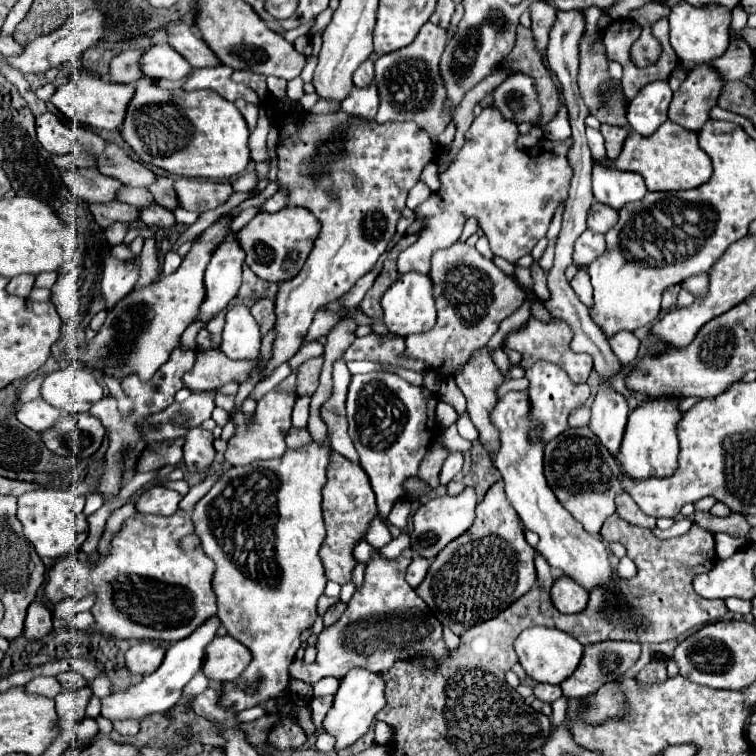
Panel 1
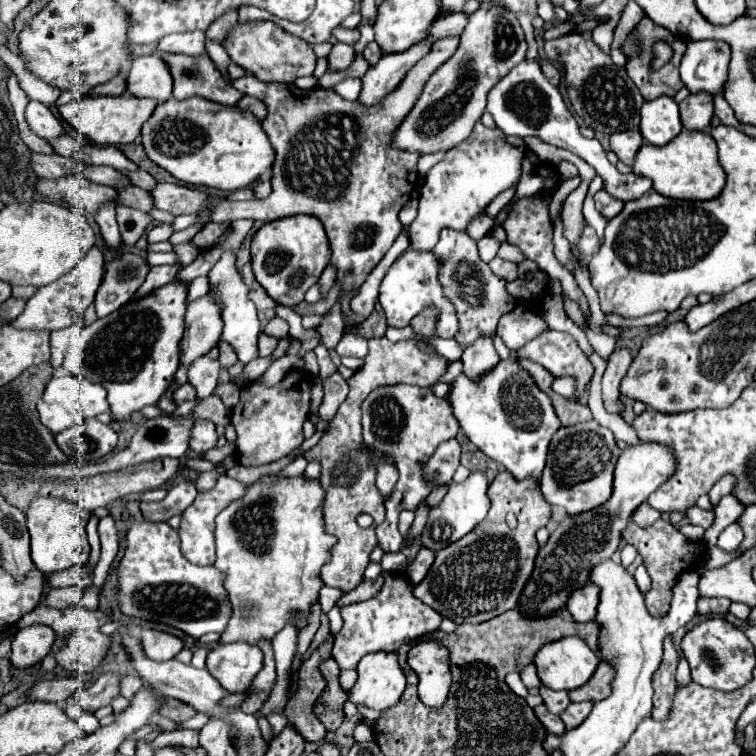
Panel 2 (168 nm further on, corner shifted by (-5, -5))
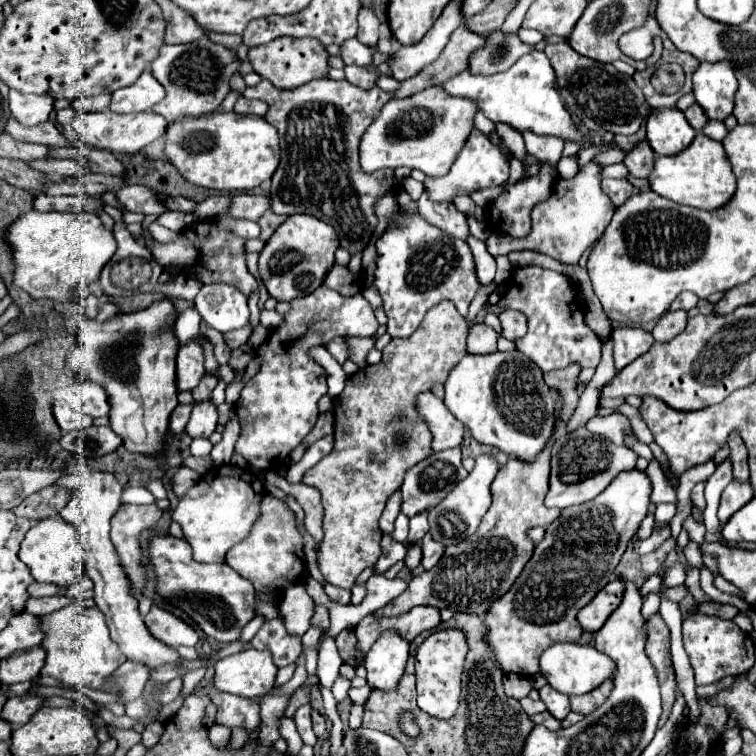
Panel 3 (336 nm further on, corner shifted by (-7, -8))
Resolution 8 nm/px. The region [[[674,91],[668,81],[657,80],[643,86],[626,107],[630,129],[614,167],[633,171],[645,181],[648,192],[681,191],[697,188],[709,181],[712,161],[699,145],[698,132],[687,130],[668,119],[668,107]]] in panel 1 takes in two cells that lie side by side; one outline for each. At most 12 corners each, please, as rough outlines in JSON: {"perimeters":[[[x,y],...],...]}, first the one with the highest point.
{"perimeters":[[[668,81],[643,86],[626,107],[628,128],[650,136],[668,120]],[[669,119],[650,136],[630,130],[614,167],[648,192],[709,181],[698,132]]]}

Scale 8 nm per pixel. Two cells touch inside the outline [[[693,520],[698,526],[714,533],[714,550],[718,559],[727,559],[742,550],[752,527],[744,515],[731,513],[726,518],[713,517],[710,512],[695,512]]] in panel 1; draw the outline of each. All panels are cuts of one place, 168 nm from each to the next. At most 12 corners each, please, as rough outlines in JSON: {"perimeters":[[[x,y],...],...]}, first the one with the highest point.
{"perimeters":[[[695,512],[693,520],[712,533],[747,538],[752,527],[744,515],[726,518]],[[714,533],[718,559],[727,559],[749,543],[725,533]]]}

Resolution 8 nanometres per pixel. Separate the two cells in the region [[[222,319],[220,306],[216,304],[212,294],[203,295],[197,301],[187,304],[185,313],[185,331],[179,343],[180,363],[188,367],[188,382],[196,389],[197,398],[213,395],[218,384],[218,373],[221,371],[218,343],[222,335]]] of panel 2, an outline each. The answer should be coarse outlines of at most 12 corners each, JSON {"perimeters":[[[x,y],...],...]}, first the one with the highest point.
{"perimeters":[[[212,294],[187,304],[180,363],[190,368],[222,335]],[[218,346],[190,366],[198,399],[213,395],[220,371]]]}

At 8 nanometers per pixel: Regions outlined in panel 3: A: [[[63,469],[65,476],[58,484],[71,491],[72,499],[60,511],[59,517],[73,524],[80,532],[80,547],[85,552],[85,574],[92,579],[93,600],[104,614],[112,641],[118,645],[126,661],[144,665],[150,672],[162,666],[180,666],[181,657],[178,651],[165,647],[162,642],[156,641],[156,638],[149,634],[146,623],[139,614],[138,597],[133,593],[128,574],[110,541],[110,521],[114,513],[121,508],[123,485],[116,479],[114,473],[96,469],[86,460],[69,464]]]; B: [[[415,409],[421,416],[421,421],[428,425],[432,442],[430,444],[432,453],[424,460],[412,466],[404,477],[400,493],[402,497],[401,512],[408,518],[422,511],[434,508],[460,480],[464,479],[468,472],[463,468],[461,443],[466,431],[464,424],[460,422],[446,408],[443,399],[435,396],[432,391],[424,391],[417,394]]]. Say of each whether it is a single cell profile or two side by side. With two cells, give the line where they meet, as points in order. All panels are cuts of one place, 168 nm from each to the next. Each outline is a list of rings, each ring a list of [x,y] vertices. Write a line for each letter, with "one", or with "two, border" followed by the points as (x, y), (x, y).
A: one
B: two, border (460, 447), (444, 448), (432, 453)

